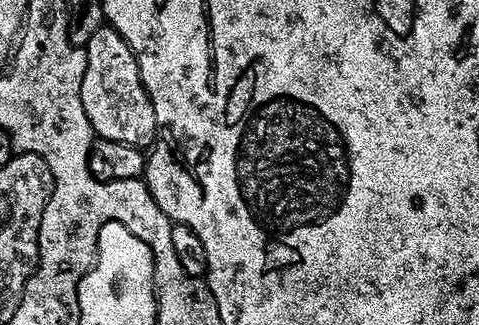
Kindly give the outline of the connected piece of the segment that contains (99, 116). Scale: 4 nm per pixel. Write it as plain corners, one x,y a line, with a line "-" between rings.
110,26
99,28
97,34
89,38
85,51
87,65
81,78
81,102
78,107
82,115
89,118
92,133
100,140
125,142
134,148
146,149
147,143
154,138
155,132
157,133
157,125
153,114
153,102
141,80
141,70
135,52
125,42
125,38
118,36
115,29

